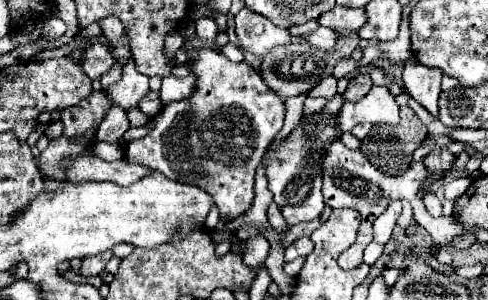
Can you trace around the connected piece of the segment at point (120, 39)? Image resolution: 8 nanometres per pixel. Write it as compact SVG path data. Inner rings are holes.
M108 16L102 18L98 22L98 26L102 28L102 36L112 44L112 56L118 58L122 64L130 58L130 46L128 46L128 38L124 34L124 24L116 18L116 16Z

